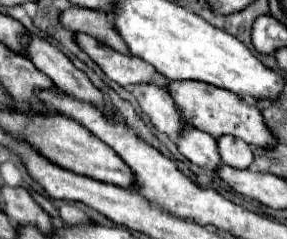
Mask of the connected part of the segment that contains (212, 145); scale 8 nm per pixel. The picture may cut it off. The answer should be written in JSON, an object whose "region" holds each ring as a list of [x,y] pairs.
{"region":[[[187,128],[185,134],[177,138],[177,146],[187,160],[191,160],[193,164],[205,170],[217,172],[223,166],[219,158],[219,150],[217,150],[217,138],[197,128]]]}

